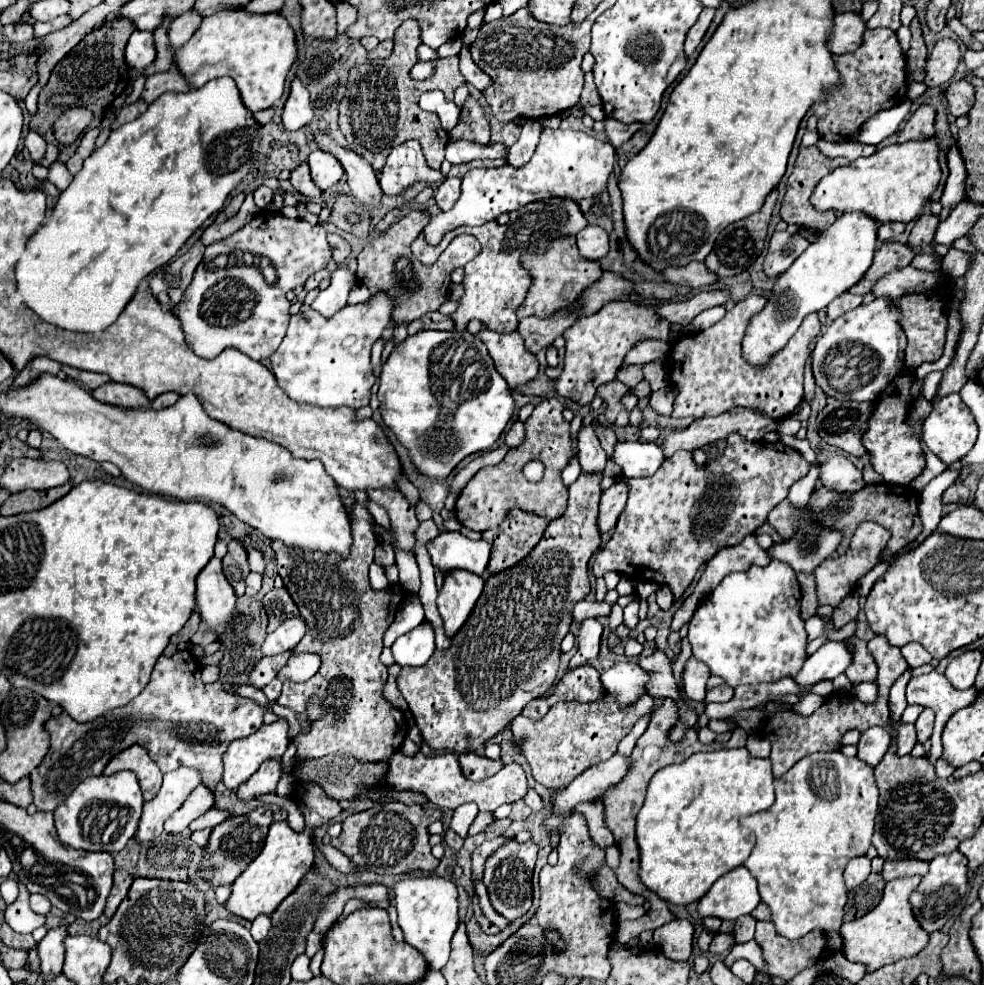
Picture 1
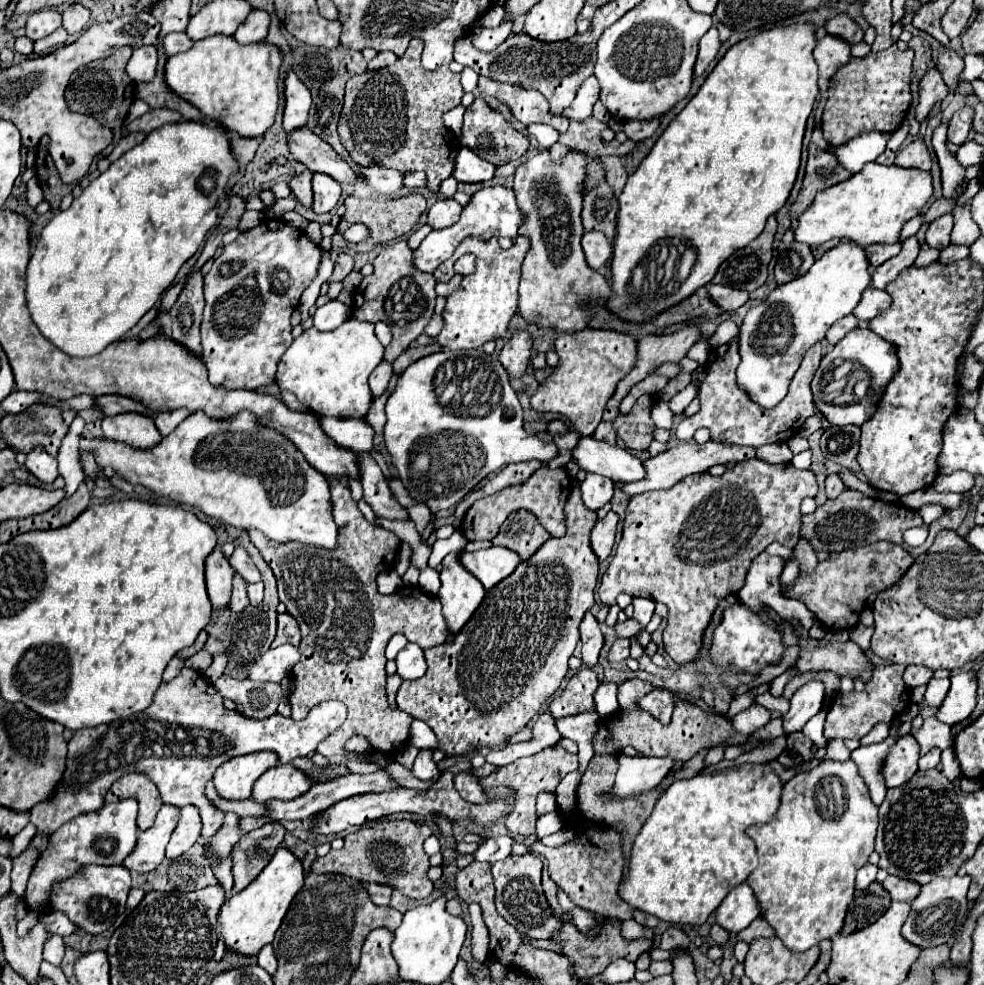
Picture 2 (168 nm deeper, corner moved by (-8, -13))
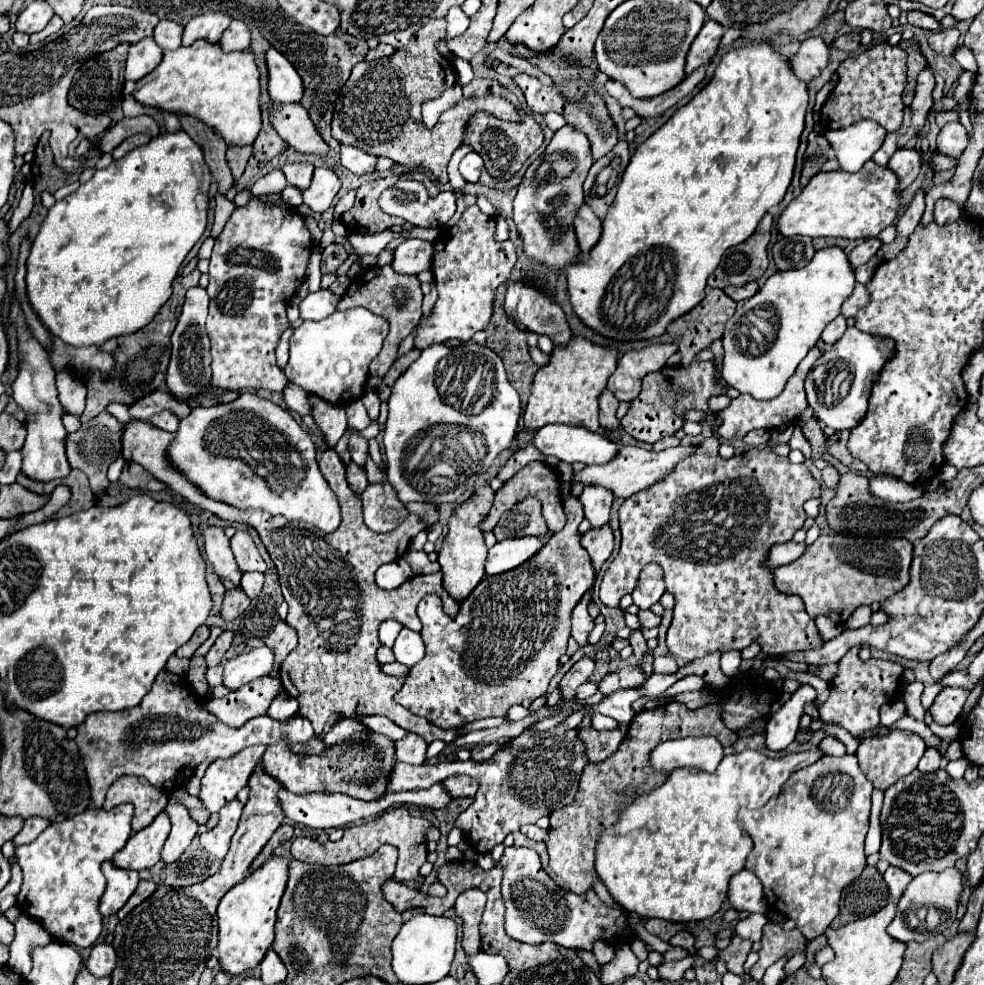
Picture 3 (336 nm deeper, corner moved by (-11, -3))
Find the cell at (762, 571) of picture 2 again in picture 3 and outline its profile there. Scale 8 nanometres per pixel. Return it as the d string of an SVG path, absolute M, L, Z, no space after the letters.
M787 541L787 543L779 543L779 545L773 545L767 559L765 559L765 567L769 571L773 571L775 567L781 567L781 565L787 565L791 561L795 561L797 557L801 557L805 551L805 543L793 543L793 541Z

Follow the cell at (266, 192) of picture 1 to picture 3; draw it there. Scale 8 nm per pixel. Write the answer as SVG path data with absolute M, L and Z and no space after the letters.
M285 187L285 191L281 193L281 199L283 201L287 201L287 203L291 203L293 207L299 207L301 205L301 191L297 189L297 187Z

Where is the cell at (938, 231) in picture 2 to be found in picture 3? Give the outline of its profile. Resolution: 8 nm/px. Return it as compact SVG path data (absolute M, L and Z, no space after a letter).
M939 199L935 203L935 223L937 225L955 223L959 217L961 217L961 209L951 199Z

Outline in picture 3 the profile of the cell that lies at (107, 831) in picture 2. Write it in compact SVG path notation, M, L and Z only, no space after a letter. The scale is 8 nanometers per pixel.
M131 803L117 805L109 811L87 809L61 823L51 823L31 845L17 847L15 855L23 869L17 907L41 921L57 941L91 947L103 929L103 917L97 909L99 897L105 891L101 863L125 847L133 833L131 819Z

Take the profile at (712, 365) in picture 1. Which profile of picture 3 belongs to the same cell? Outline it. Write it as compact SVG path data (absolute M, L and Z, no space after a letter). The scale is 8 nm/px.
M813 347L813 349L807 353L807 357L799 363L799 367L797 367L797 371L793 373L793 377L787 381L783 393L781 393L779 397L771 399L771 401L757 401L757 399L753 399L751 395L739 395L737 399L731 399L731 405L729 405L727 409L723 409L723 411L717 413L717 417L721 419L721 425L719 425L719 429L717 429L719 437L729 439L729 441L741 441L741 439L743 439L749 431L753 431L753 429L767 429L767 431L771 431L771 429L779 429L779 427L789 427L789 425L793 425L793 423L799 419L801 411L807 407L807 395L805 395L803 383L805 383L807 373L811 371L813 363L815 363L819 357L821 357L819 347Z

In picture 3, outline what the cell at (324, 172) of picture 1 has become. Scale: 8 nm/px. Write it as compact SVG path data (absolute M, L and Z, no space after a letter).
M317 167L313 173L313 181L309 189L303 193L303 203L311 207L315 213L323 213L331 207L333 197L341 189L341 179L335 175L333 169Z

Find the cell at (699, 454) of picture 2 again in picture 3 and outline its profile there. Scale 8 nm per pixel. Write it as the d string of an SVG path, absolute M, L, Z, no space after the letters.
M677 445L671 449L663 449L663 451L653 451L653 449L643 449L643 447L621 447L621 455L617 455L617 459L613 459L613 463L605 463L605 465L591 465L585 467L583 471L573 475L573 481L581 481L581 483L589 483L589 485L603 485L609 487L613 491L615 497L631 497L659 481L663 481L673 469L675 465L693 455L697 449L697 445Z

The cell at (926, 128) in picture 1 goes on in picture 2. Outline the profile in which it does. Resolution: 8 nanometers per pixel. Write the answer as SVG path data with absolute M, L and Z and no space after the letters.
M922 139L912 141L908 147L904 147L896 159L894 165L904 167L904 169L922 169L922 171L930 171L932 165L932 155L928 151L928 147L924 145Z

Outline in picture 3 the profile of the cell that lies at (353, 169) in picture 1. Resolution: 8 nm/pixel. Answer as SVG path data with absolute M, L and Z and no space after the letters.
M299 103L279 107L273 105L271 123L279 137L299 153L315 153L323 157L331 151L331 147L323 141L321 133L313 125L309 113Z

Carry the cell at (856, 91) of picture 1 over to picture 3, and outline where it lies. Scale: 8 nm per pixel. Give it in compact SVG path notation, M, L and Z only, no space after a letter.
M879 43L861 55L847 57L839 69L839 83L821 109L825 129L849 127L857 121L877 121L887 131L897 131L903 121L903 89L907 85L907 53L899 45Z

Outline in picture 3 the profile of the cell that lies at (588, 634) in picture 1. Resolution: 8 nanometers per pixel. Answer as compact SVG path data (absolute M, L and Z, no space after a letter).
M585 593L585 599L581 599L581 603L575 607L575 611L573 611L573 615L571 615L571 621L573 621L571 635L573 635L573 639L575 639L581 647L587 645L587 637L589 637L589 633L591 633L593 627L595 627L593 617L587 613L589 601L591 601L591 593Z

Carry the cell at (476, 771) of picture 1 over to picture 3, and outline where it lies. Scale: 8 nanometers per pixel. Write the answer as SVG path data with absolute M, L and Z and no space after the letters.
M453 775L445 779L445 789L457 797L473 797L477 793L477 781L467 775Z

